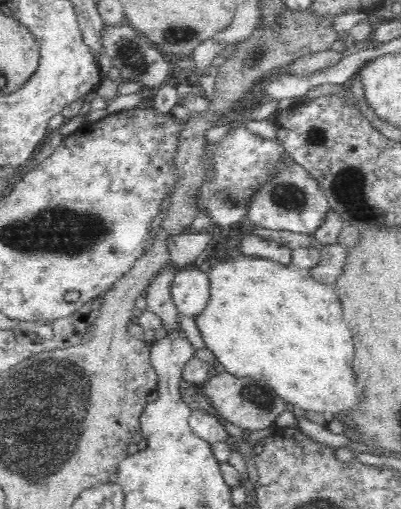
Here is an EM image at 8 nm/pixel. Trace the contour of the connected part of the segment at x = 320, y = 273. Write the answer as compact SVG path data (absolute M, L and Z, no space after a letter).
M327 244L319 249L319 261L307 270L310 279L323 284L335 284L343 271L347 248L334 244Z

